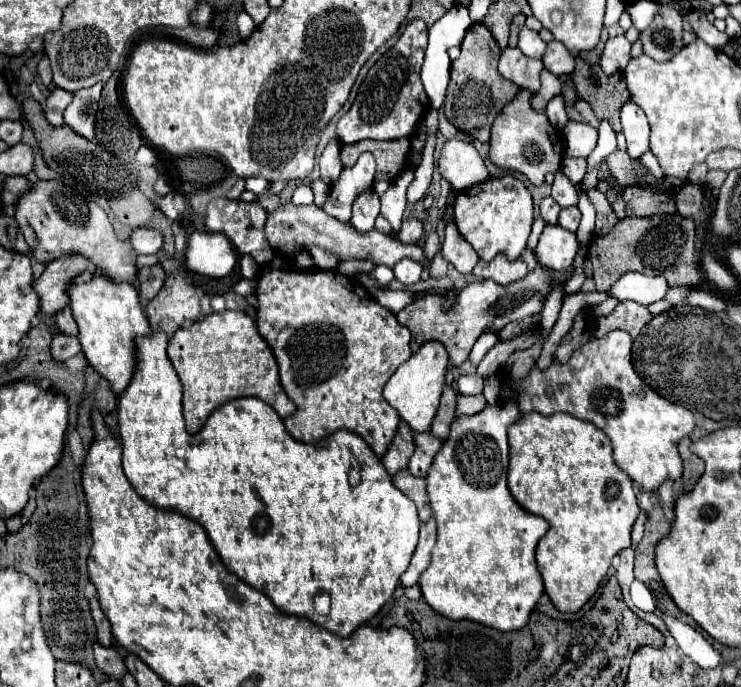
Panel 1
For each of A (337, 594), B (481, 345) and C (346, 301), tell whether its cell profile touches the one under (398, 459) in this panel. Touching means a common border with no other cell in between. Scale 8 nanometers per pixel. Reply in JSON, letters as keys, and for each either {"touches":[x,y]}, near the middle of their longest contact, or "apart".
{"A":{"touches":[384,467]},"B":"apart","C":{"touches":[392,439]}}

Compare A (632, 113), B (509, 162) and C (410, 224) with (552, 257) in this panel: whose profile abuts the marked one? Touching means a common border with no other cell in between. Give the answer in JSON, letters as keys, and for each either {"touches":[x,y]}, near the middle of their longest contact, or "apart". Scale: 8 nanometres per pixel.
{"A":"apart","B":"apart","C":"apart"}

